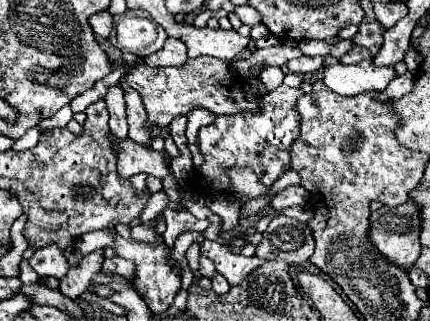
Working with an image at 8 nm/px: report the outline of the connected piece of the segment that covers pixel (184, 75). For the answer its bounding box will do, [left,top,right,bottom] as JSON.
[127,57,259,129]

